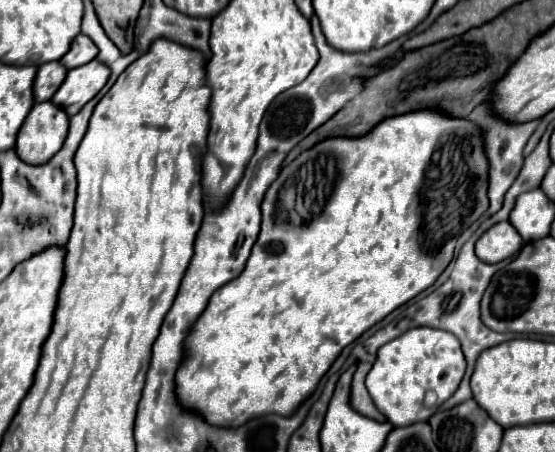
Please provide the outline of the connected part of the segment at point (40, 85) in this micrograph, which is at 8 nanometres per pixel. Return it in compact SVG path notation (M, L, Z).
M50 61L44 63L42 67L38 67L36 79L34 79L34 101L50 101L52 95L56 93L56 89L62 85L62 81L66 79L66 67L62 67L58 61Z

